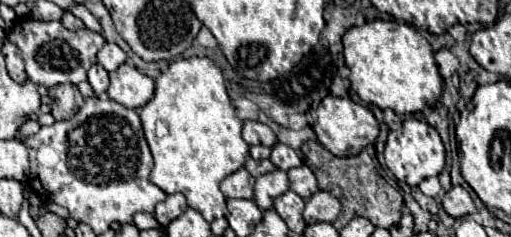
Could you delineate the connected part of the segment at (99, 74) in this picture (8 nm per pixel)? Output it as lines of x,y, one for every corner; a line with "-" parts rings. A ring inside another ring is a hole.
98,63
90,67
90,71
88,71
88,81
90,81
92,89
96,91
96,95
100,95
100,93
104,93
104,91
108,89
108,73
106,73

